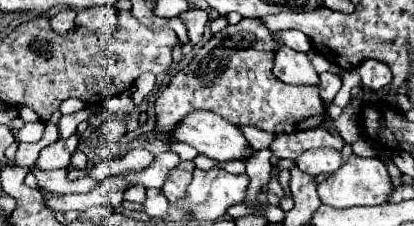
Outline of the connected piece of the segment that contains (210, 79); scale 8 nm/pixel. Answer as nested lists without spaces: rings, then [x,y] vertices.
[[[241,20],[235,26],[213,34],[213,38],[193,56],[193,60],[177,72],[167,88],[155,100],[155,130],[175,142],[173,132],[181,120],[195,110],[211,110],[229,122],[243,126],[251,124],[265,132],[283,134],[317,128],[325,120],[325,106],[317,96],[319,88],[301,88],[297,94],[293,86],[285,84],[271,72],[273,58],[283,46],[261,20]]]

